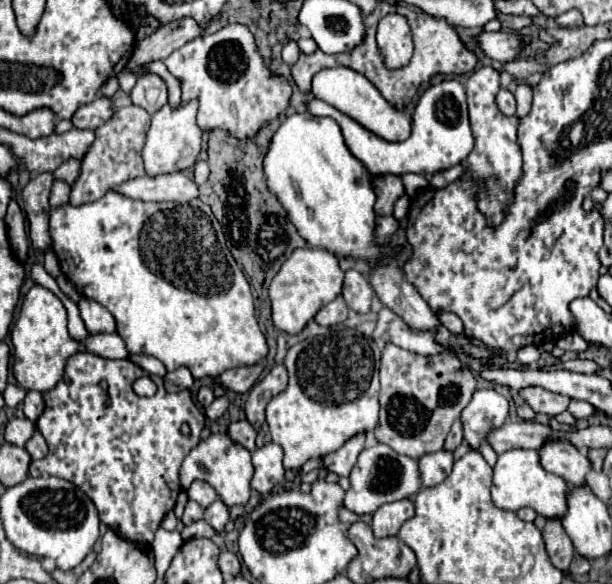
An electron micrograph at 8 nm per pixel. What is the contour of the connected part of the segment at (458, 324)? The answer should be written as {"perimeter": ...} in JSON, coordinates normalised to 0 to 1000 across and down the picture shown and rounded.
{"perimeter":[[[716,533],[716,546],[719,546],[719,553],[725,553],[725,560],[732,560],[735,567],[745,567],[748,574],[758,574],[755,550],[752,550],[742,536],[732,536],[732,533]]]}

